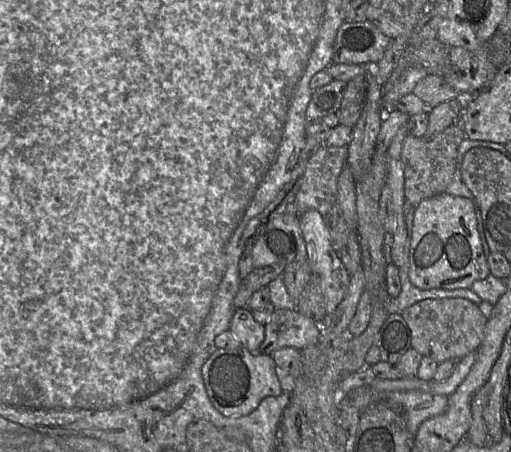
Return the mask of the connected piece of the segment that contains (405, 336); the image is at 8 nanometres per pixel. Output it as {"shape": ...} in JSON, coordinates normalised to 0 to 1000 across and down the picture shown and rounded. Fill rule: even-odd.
{"shape":[[[765,692],[720,774],[714,801],[728,810],[740,801],[773,805],[804,763],[804,732],[783,695]]]}

